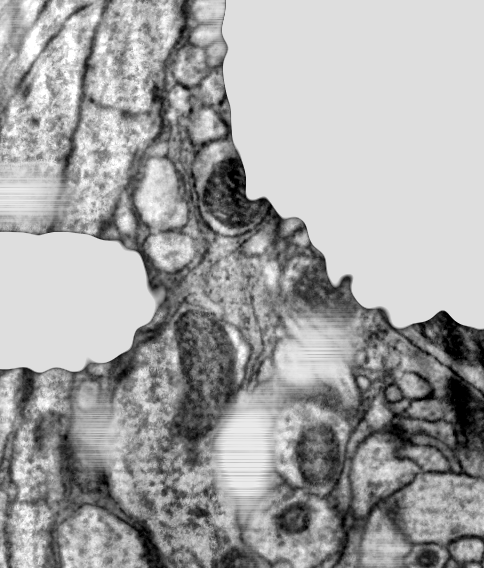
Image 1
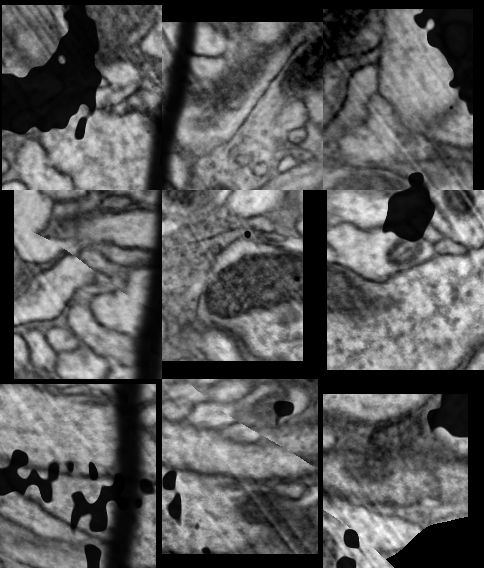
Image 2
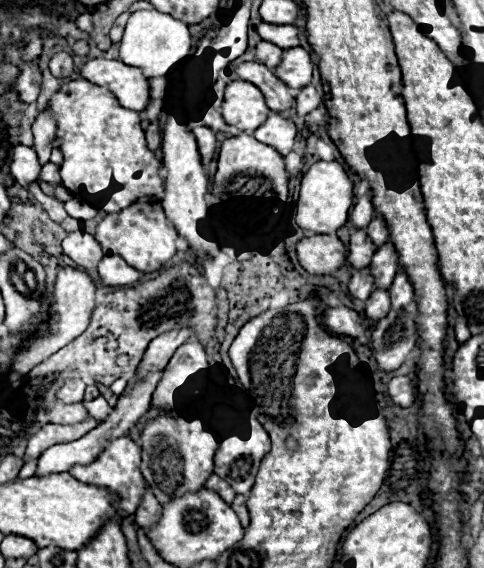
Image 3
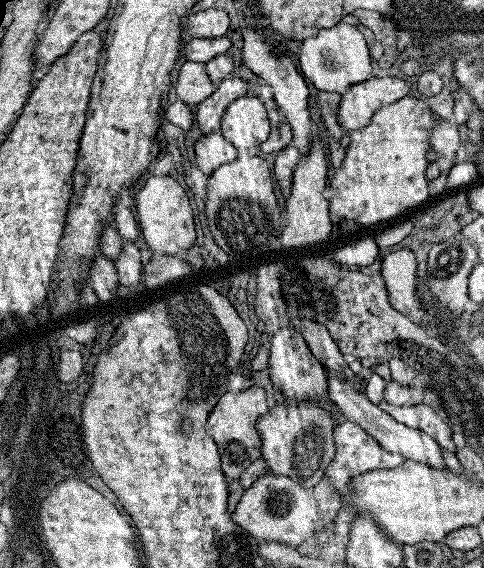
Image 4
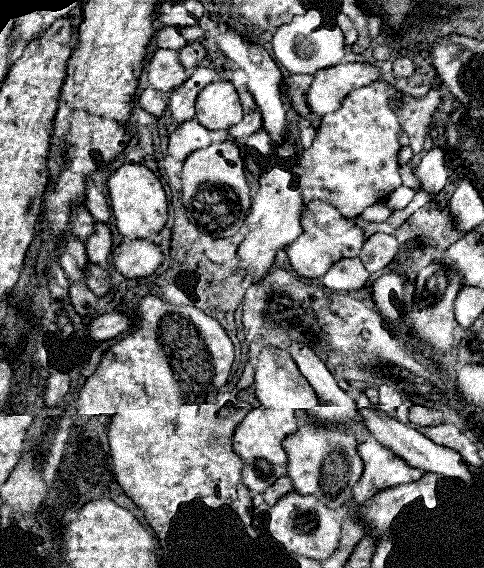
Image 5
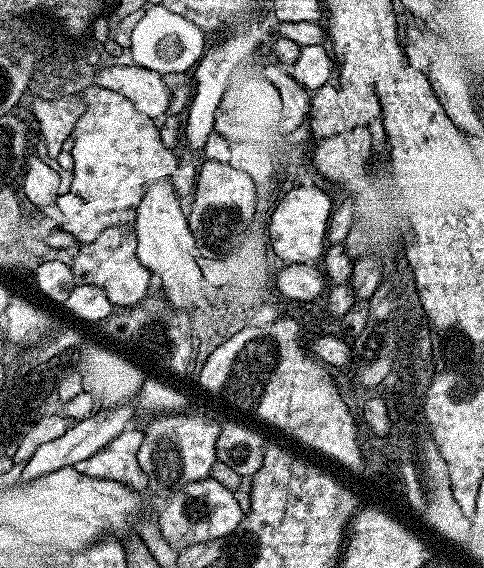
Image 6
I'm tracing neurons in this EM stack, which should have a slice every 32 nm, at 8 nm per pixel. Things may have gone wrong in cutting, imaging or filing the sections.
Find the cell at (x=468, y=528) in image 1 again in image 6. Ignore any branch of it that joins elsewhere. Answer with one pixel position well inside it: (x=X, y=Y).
(x=60, y=508)

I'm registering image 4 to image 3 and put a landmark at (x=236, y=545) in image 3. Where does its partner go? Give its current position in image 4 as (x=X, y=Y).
(x=241, y=530)

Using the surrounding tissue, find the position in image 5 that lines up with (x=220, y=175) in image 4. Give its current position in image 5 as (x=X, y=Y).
(x=193, y=159)

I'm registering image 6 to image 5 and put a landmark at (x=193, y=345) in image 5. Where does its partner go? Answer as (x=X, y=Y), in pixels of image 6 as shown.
(x=240, y=372)

